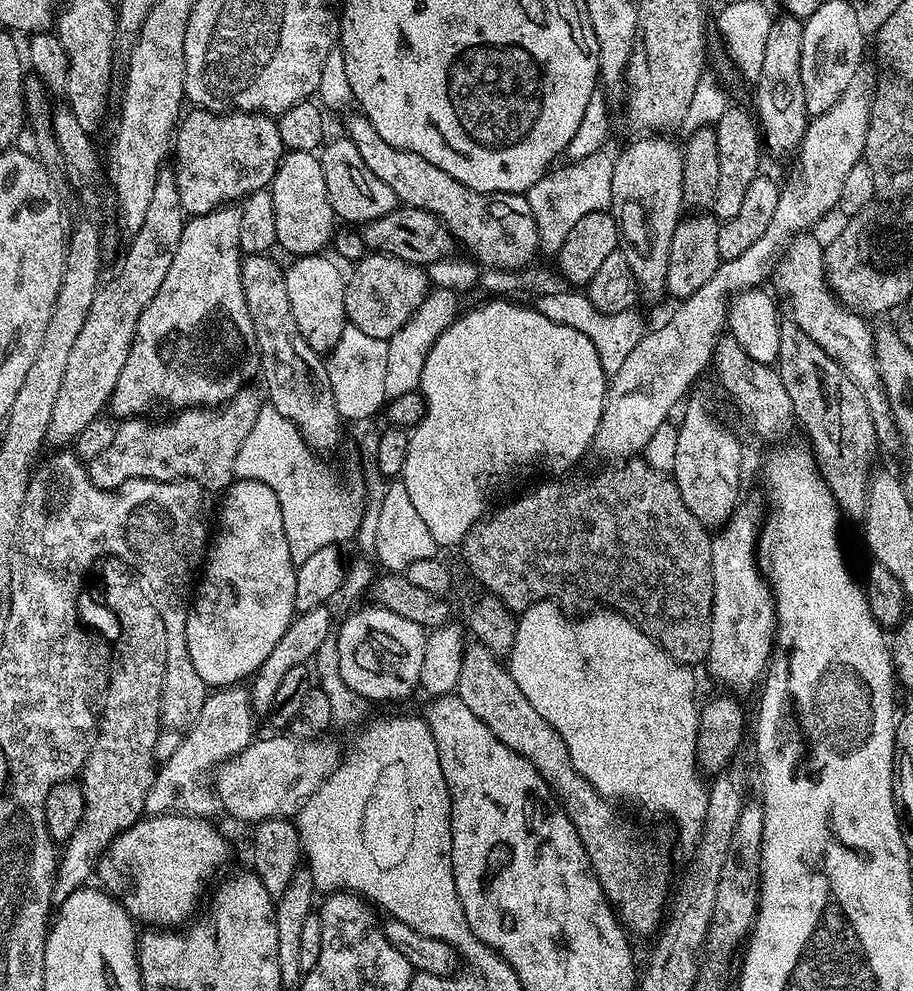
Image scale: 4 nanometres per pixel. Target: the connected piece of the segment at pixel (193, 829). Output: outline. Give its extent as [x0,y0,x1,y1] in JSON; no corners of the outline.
[95,812,228,930]

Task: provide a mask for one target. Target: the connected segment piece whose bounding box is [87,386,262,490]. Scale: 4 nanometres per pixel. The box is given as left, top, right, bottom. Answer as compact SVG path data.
M246 386L219 408L186 408L161 424L144 420L148 418L125 419L124 425L115 429L110 446L87 465L88 476L96 489L116 489L129 478L155 478L193 480L205 490L223 490L236 476L238 450L242 450L261 407L261 393L259 396L252 386Z

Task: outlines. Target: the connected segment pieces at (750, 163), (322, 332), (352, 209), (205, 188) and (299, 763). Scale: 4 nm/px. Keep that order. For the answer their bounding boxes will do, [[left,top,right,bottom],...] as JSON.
[[711,106,762,222],[284,254,346,354],[318,138,398,226],[174,110,286,217],[218,735,336,822]]

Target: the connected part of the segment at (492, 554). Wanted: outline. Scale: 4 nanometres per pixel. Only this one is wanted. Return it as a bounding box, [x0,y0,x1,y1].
[462,458,714,666]

